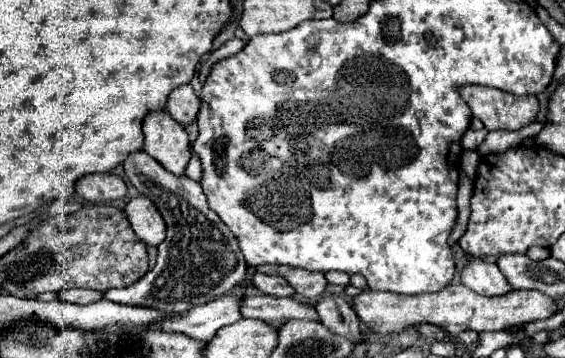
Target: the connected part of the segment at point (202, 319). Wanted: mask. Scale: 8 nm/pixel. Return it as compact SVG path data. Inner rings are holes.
M222 295L214 299L214 303L192 307L186 315L166 323L166 327L154 327L154 331L166 331L166 333L174 331L200 341L210 341L220 327L232 325L242 319L240 313L242 301L244 295Z

